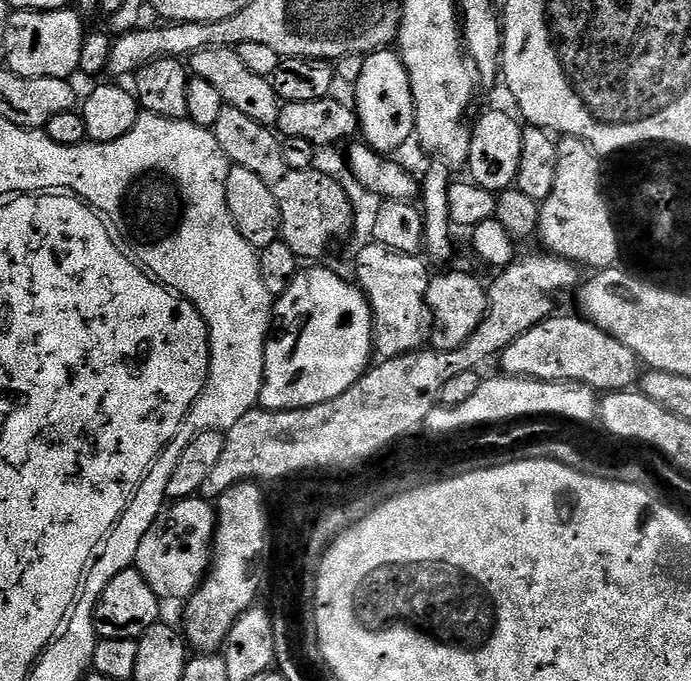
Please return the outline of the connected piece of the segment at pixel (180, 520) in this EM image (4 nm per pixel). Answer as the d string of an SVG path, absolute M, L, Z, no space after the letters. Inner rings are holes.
M199 495L169 503L160 517L146 530L142 546L138 546L135 568L150 582L150 590L161 601L187 601L204 583L212 566L216 538L216 509Z

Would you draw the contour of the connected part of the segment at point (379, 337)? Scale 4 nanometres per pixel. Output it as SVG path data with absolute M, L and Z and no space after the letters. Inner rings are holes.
M368 242L368 245L356 256L354 280L360 291L364 293L368 304L372 307L372 340L377 357L393 360L407 352L423 349L429 339L430 317L426 294L430 271L428 272L427 266L420 259L419 255L411 256L410 254L395 252L375 242Z

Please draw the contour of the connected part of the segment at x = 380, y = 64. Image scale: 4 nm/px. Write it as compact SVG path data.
M381 50L367 53L354 91L356 119L363 143L381 154L396 154L392 152L398 151L408 139L413 139L416 130L414 98L410 90L410 74L406 74L406 66L400 60L399 51Z

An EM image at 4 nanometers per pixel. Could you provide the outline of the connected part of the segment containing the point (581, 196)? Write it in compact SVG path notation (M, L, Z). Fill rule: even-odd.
M577 136L563 137L557 143L558 174L554 174L554 190L550 198L539 205L540 222L538 240L551 255L571 260L585 269L603 270L613 267L620 256L622 243L613 239L608 216L599 193L596 192L596 178L602 173L601 157L592 150L591 144L579 140Z

